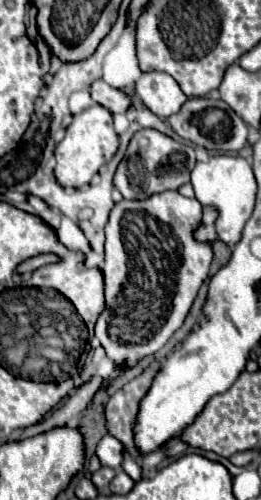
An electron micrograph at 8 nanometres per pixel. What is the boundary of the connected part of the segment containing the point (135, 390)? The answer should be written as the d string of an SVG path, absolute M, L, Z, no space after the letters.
M147 366L137 378L127 382L121 390L117 390L109 402L105 404L105 426L111 436L115 436L125 450L133 456L137 464L141 464L141 458L145 456L135 446L135 424L139 416L139 404L149 392L149 386L153 378L157 376L157 368Z

